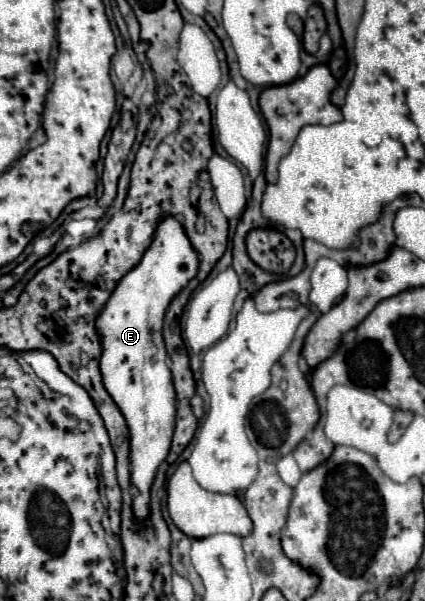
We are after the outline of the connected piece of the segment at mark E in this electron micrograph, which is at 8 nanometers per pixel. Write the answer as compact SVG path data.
M167 217L159 223L155 239L141 263L119 281L97 317L97 329L103 337L103 355L99 363L103 383L131 431L131 483L141 491L141 495L133 499L137 519L145 519L149 513L149 489L157 467L169 453L175 429L175 389L161 325L171 299L197 275L197 267L199 257L181 223L175 217Z

